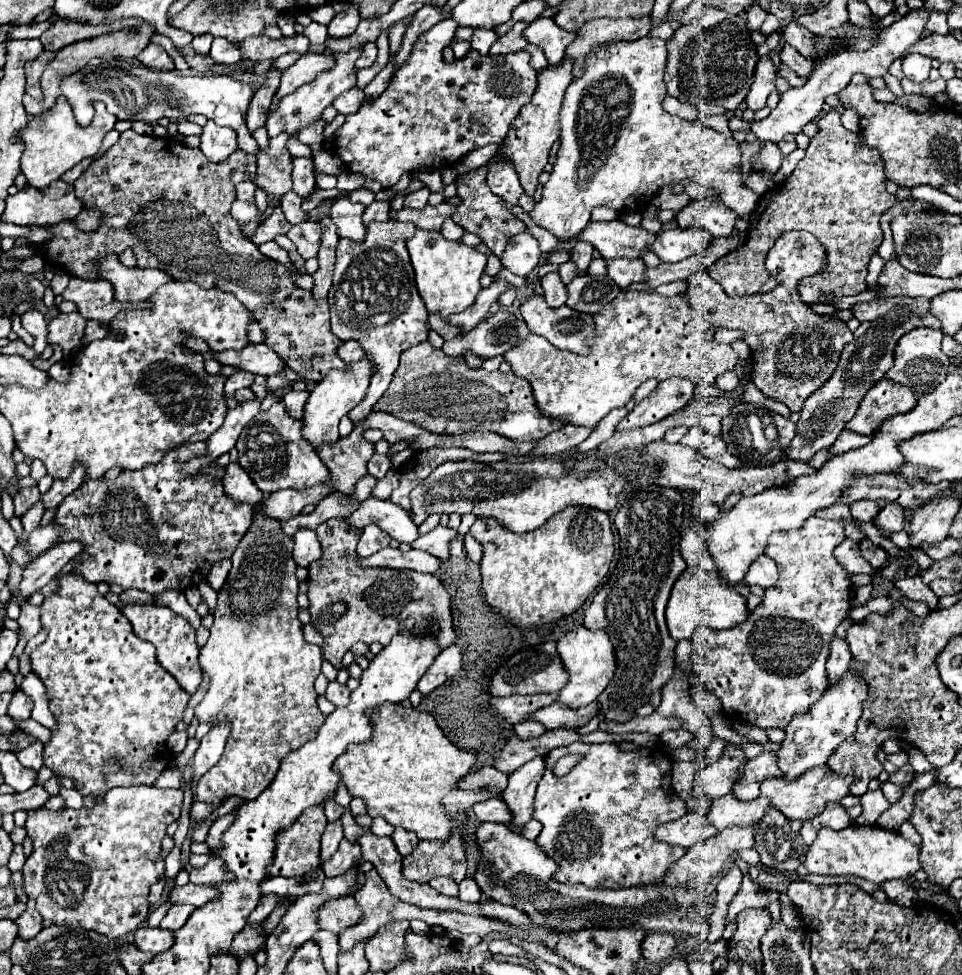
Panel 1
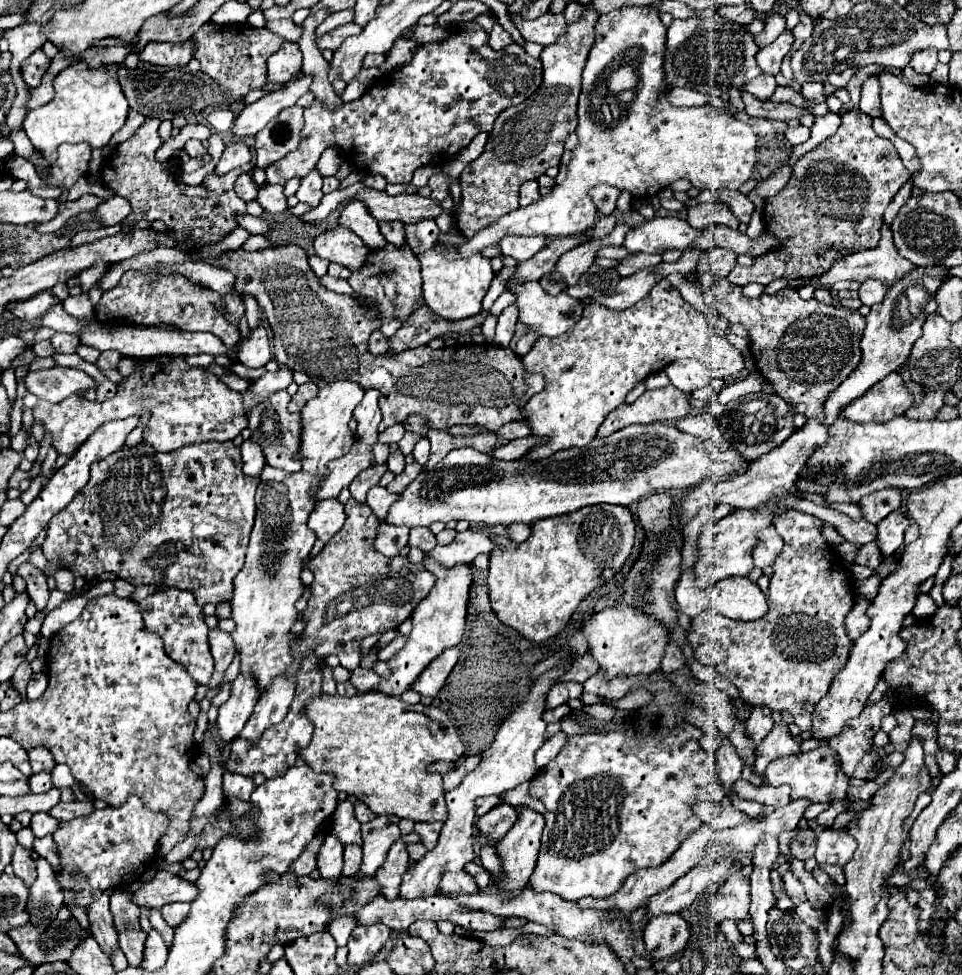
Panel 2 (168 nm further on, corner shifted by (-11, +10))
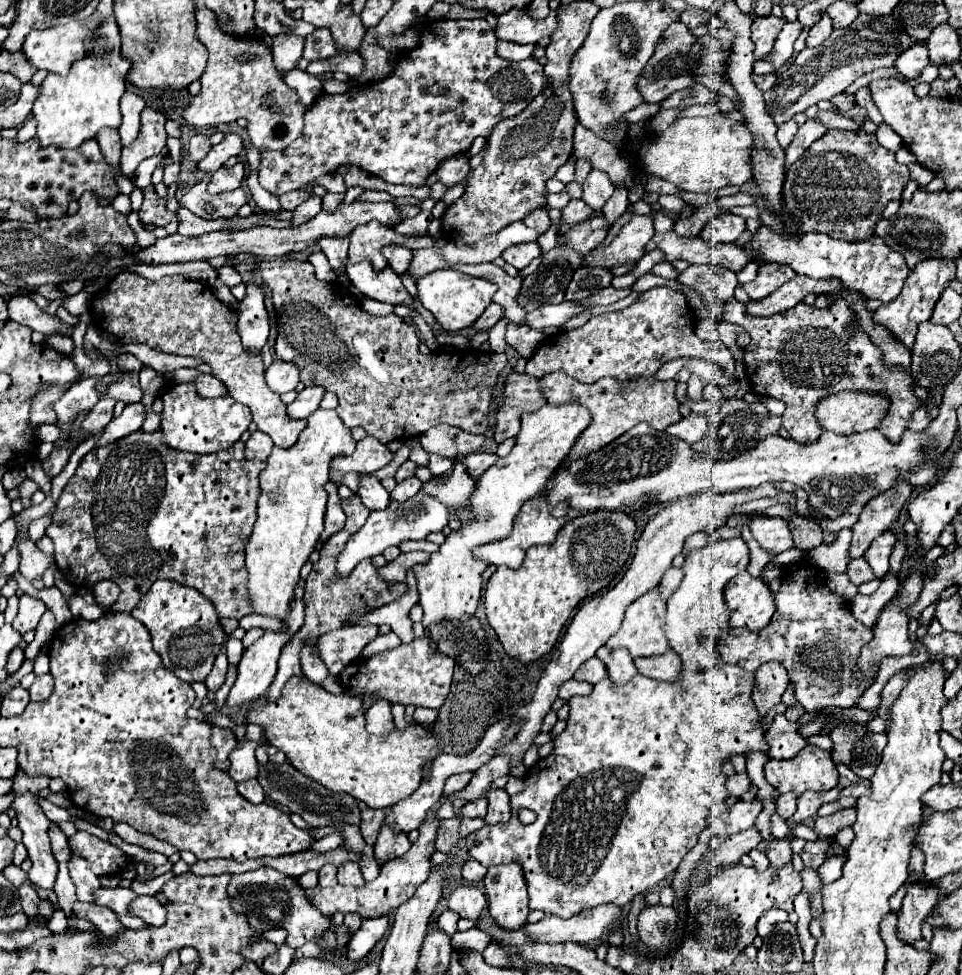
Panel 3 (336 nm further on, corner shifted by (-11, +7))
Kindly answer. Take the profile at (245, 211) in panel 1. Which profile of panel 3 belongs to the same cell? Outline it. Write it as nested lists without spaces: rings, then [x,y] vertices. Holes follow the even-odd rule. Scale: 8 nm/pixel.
[[[297,189],[297,191],[289,191],[289,193],[281,195],[281,197],[279,197],[279,203],[281,203],[281,207],[283,207],[285,211],[293,211],[295,207],[299,207],[299,205],[303,203],[303,199],[309,199],[309,197],[311,197],[309,191]]]

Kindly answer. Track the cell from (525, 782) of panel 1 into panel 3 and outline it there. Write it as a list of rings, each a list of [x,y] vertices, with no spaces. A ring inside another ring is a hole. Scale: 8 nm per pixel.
[[[517,863],[489,867],[483,879],[487,893],[487,911],[497,927],[515,931],[523,927],[529,915],[529,897],[523,871]]]

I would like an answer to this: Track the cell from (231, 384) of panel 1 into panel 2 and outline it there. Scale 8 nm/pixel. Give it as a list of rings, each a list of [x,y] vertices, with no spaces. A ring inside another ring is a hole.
[[[259,326],[251,332],[251,336],[243,342],[237,360],[247,368],[261,368],[271,360],[271,346],[265,328]]]

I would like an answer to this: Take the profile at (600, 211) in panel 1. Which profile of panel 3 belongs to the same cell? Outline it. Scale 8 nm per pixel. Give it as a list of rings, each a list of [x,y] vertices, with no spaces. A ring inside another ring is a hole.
[[[591,169],[587,179],[583,181],[583,201],[593,207],[595,211],[601,211],[601,207],[605,205],[605,201],[613,195],[613,183],[607,177],[607,173],[599,171],[599,169]]]

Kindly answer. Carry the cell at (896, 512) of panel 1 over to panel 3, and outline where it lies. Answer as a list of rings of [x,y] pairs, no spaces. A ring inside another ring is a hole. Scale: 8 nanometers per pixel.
[[[885,531],[871,543],[869,551],[865,553],[865,559],[871,565],[871,569],[873,569],[877,579],[885,577],[887,571],[891,569],[889,567],[889,555],[891,555],[891,549],[893,549],[895,541],[897,541],[895,533],[893,531]]]

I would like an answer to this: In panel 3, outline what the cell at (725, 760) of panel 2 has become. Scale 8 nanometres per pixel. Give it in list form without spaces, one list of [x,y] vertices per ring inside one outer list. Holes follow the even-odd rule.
[[[735,773],[733,777],[727,779],[727,791],[733,797],[741,797],[749,789],[751,789],[751,783],[749,783],[749,775],[747,773]]]

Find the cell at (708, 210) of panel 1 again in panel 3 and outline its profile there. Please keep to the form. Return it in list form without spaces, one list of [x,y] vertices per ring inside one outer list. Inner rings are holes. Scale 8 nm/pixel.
[[[723,213],[713,217],[703,229],[701,237],[709,243],[733,243],[739,239],[739,235],[745,231],[745,219],[733,215],[733,213]]]

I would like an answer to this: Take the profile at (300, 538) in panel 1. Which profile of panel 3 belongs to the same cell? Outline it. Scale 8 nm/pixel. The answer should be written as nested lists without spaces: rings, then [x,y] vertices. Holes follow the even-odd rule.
[[[327,483],[325,491],[329,495],[329,501],[327,501],[327,511],[325,511],[325,531],[321,533],[321,541],[327,541],[333,533],[341,531],[343,525],[345,525],[345,513],[341,509],[341,499],[337,495],[337,485]]]

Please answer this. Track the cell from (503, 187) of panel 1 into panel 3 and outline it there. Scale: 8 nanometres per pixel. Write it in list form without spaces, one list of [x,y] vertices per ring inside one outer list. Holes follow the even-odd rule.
[[[543,207],[543,209],[535,209],[531,215],[527,215],[527,217],[525,217],[525,223],[527,223],[529,227],[533,227],[535,231],[541,231],[541,233],[545,233],[545,231],[549,229],[549,225],[551,225],[545,207]]]

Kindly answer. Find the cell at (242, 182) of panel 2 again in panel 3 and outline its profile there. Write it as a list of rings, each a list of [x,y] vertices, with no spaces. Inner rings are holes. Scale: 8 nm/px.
[[[205,173],[204,178],[181,197],[181,205],[203,219],[235,217],[237,209],[247,203],[247,193],[243,189],[237,189],[221,195],[209,195],[207,185],[211,175],[211,173]]]

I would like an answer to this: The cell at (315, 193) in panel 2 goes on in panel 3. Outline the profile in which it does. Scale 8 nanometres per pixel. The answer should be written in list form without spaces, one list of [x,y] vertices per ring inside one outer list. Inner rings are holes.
[[[311,197],[307,199],[305,203],[301,203],[295,211],[293,211],[293,217],[291,217],[291,225],[301,225],[301,223],[307,223],[309,219],[313,219],[317,213],[321,211],[321,197]]]

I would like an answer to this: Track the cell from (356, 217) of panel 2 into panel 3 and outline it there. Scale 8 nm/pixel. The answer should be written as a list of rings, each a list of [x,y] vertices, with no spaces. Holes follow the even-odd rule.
[[[367,223],[359,225],[353,229],[351,245],[349,245],[349,259],[353,263],[369,261],[375,271],[383,271],[387,267],[387,261],[381,253],[385,245],[401,245],[411,251],[415,249],[429,248],[435,245],[435,239],[432,236],[424,237],[405,237],[395,233],[389,227],[381,227],[381,223]]]

